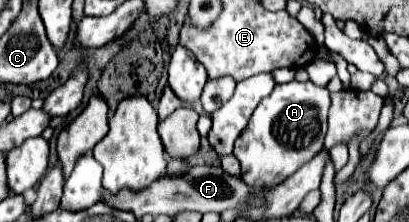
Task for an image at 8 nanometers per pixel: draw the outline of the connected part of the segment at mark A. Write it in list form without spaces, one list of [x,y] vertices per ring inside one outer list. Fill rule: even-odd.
[[[311,80],[277,84],[273,92],[259,102],[249,124],[235,140],[233,156],[241,162],[241,178],[253,188],[273,188],[287,180],[311,156],[323,150],[327,132],[327,110],[331,106],[329,90]]]

